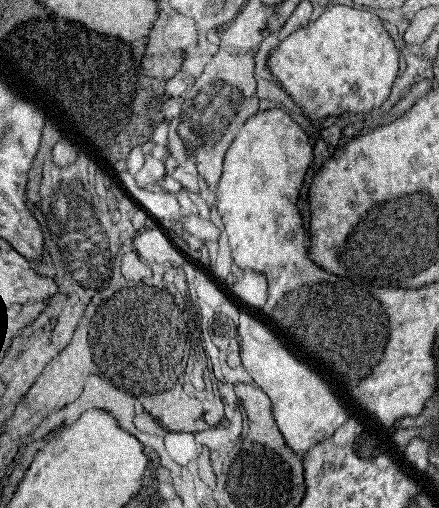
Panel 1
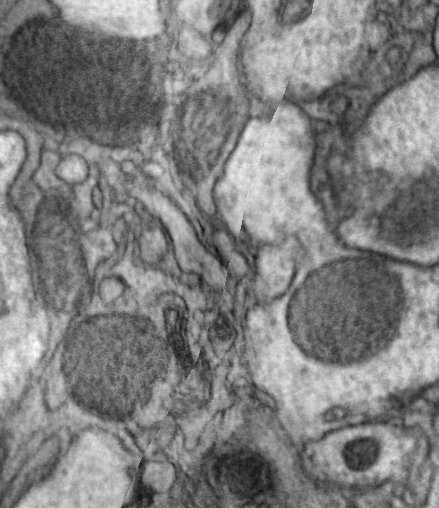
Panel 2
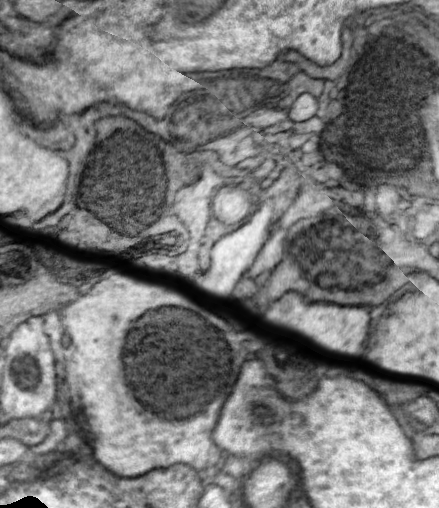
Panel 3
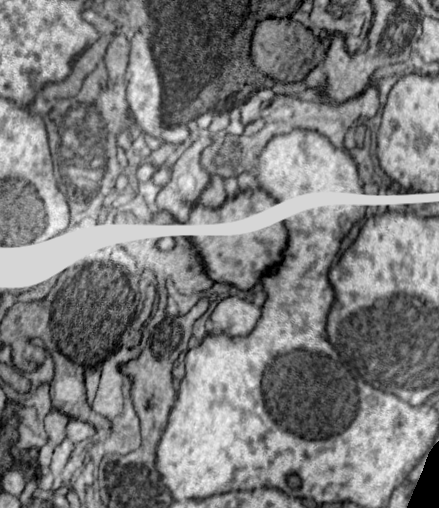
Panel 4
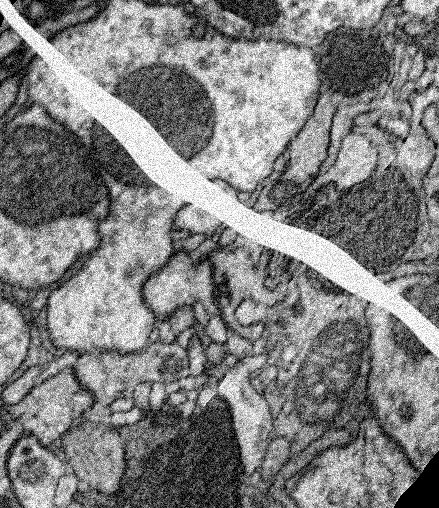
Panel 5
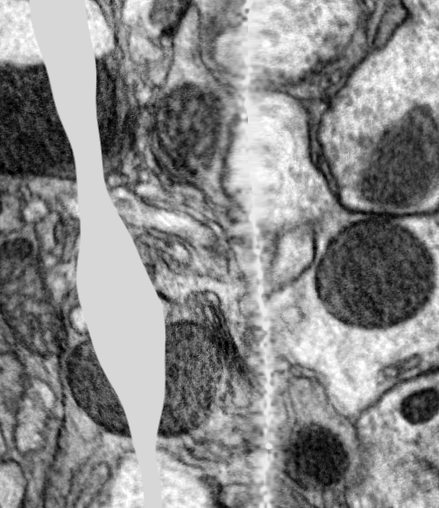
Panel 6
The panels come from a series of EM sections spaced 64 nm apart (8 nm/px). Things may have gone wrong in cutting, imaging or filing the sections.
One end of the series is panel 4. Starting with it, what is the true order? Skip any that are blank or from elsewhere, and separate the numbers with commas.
4, 5, 1, 6, 2, 3

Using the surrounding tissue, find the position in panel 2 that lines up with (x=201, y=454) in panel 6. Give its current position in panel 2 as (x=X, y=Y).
(x=129, y=445)

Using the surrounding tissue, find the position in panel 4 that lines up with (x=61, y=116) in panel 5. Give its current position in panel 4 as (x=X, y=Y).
(x=396, y=399)

